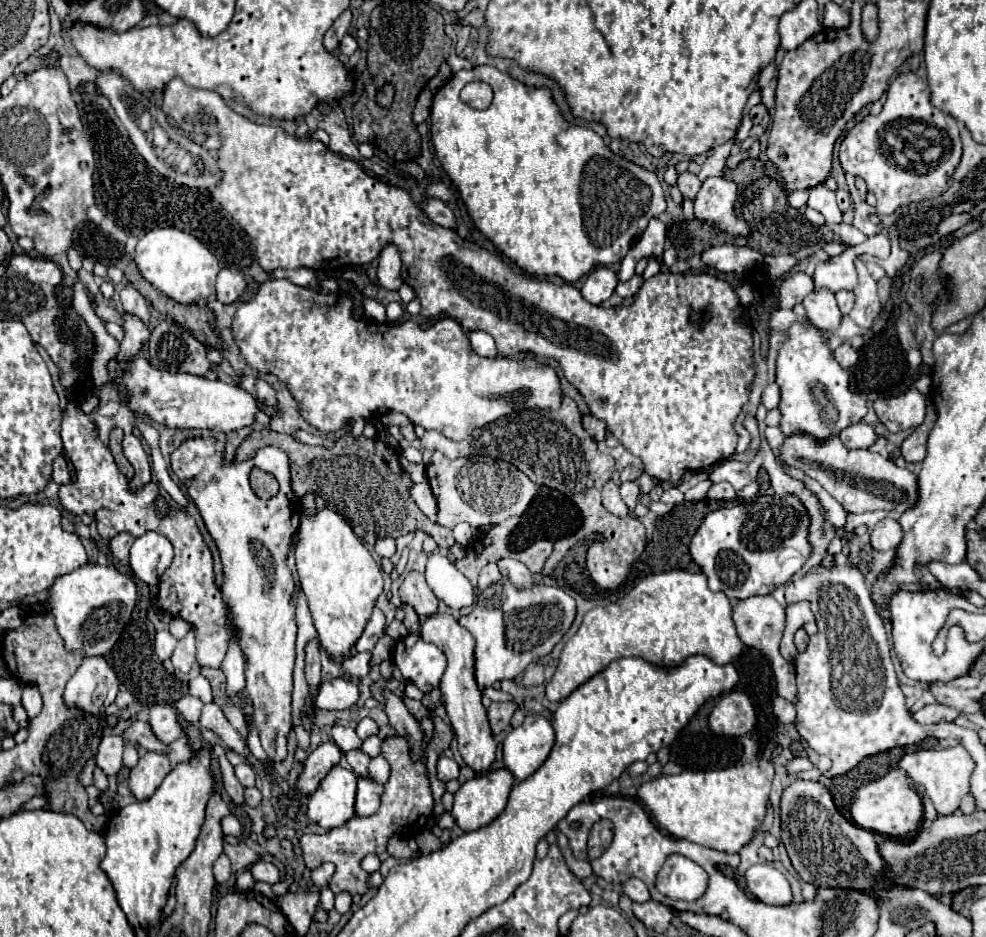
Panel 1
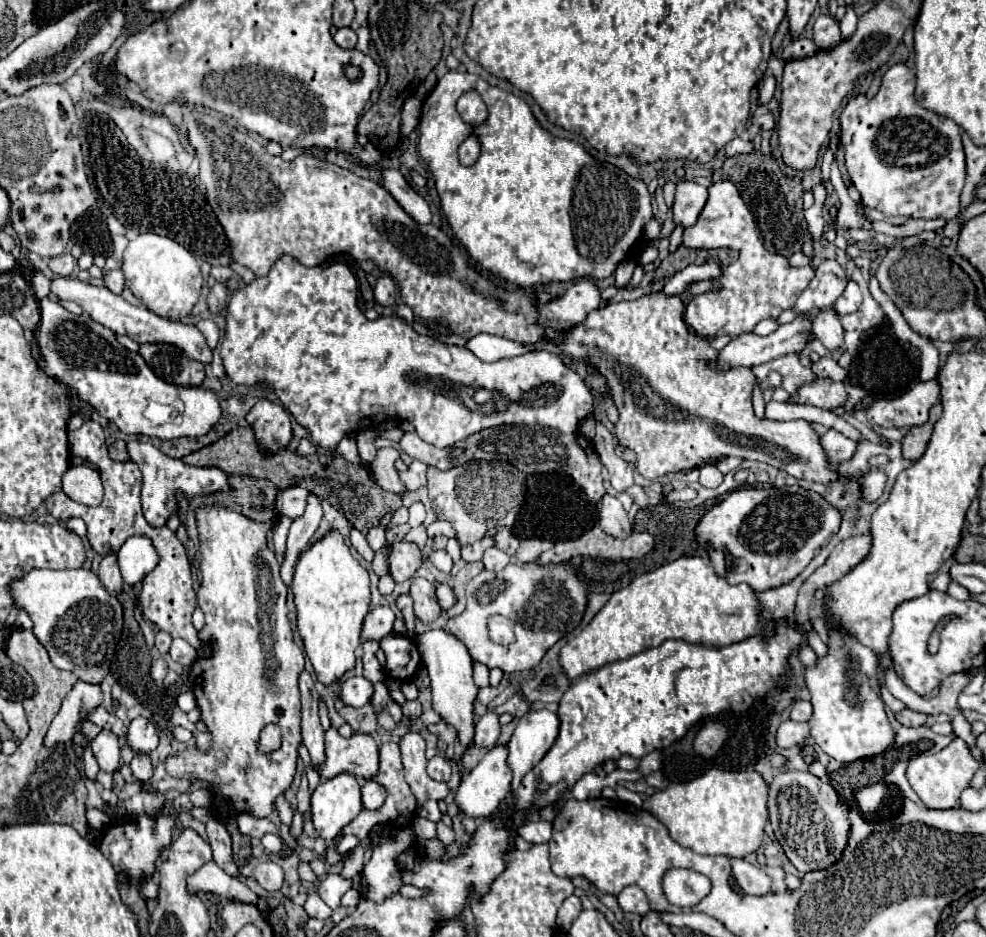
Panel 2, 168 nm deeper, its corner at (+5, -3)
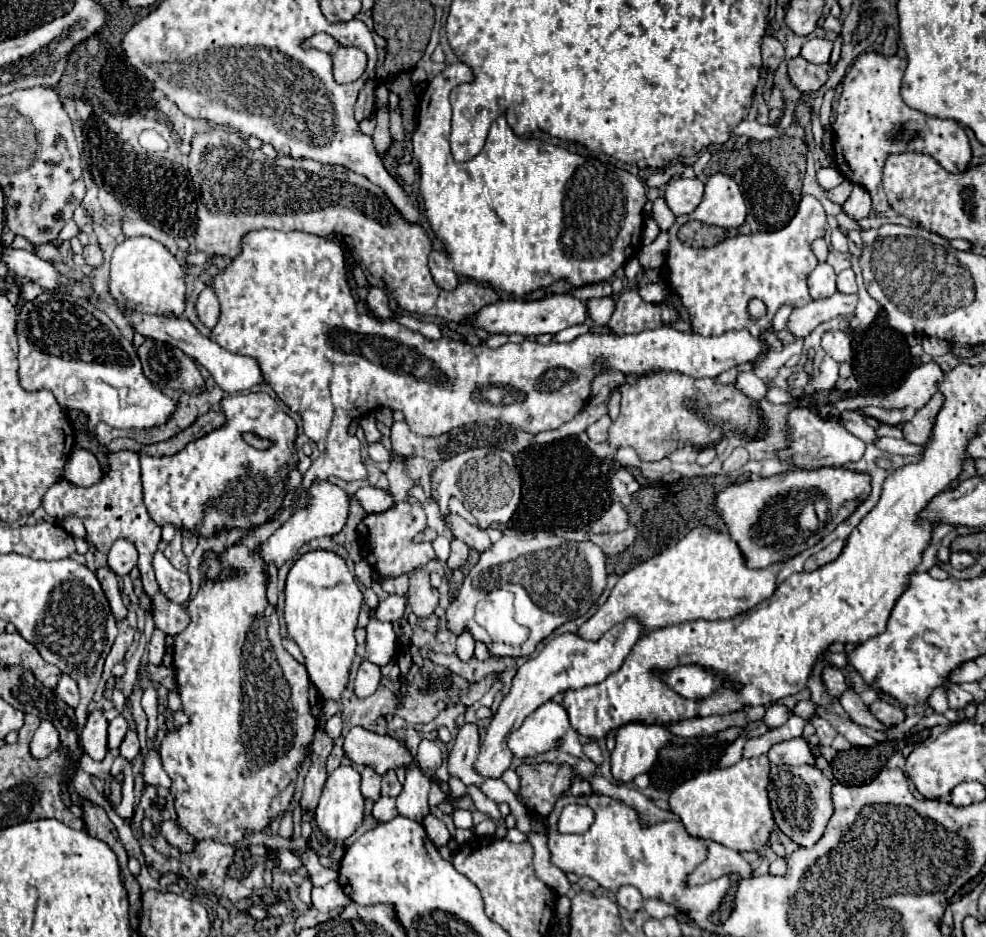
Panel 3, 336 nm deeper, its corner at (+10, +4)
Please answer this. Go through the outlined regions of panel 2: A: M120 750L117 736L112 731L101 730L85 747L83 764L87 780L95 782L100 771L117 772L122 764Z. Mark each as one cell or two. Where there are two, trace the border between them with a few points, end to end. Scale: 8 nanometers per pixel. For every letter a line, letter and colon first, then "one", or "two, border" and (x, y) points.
A: two, border (88, 743), (89, 750), (100, 770)

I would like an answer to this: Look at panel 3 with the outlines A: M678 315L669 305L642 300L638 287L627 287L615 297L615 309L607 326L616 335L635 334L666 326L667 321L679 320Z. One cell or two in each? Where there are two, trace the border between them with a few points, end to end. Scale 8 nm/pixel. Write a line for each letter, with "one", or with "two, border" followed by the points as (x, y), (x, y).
A: one

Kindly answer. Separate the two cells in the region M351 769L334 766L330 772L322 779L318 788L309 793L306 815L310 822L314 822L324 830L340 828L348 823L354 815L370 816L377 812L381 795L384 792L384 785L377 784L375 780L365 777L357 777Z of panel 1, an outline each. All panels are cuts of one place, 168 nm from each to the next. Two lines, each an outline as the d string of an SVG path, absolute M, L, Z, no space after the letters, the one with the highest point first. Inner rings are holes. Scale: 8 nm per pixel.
M334 766L318 788L309 793L306 815L324 830L340 828L355 815L359 777L351 769Z
M359 777L355 799L355 815L364 817L376 813L383 792L383 784L377 784L375 780L369 778Z

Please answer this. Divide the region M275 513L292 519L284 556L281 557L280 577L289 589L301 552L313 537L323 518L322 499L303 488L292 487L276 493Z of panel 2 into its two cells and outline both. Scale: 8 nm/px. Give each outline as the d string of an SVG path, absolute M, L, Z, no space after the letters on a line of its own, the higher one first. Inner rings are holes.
M292 487L287 490L279 490L276 494L275 513L277 516L289 517L294 520L305 514L310 491Z
M309 494L305 514L299 518L294 518L290 525L284 556L280 559L282 562L280 577L288 589L293 583L295 566L302 554L301 552L307 547L309 540L319 528L319 523L321 523L324 516L324 509L321 505L322 499L314 494Z

